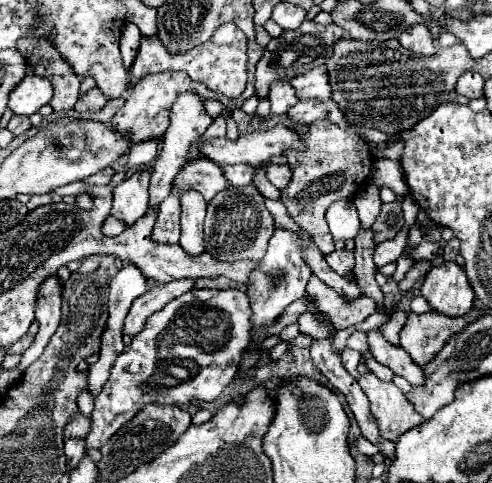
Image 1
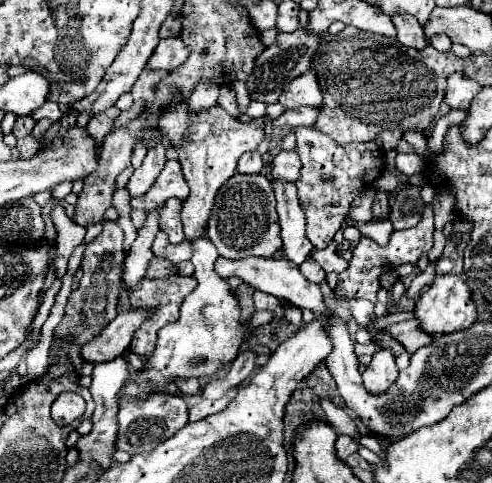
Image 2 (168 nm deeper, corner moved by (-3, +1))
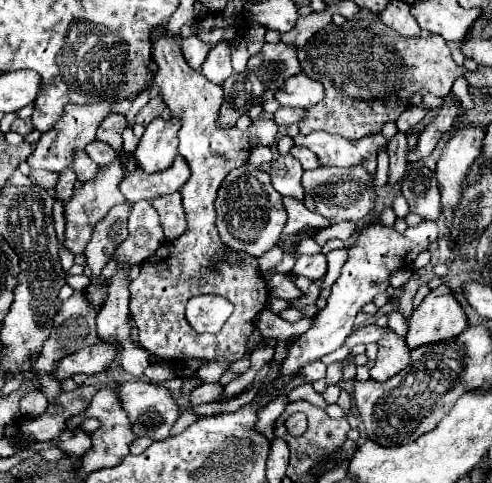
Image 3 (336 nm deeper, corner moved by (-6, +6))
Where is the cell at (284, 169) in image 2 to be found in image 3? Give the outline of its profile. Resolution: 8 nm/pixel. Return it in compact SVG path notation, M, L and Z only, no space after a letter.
M294 146L294 148L290 150L290 154L292 154L294 158L298 158L298 160L300 160L300 164L302 164L302 168L304 168L304 170L314 170L314 168L318 168L318 166L320 166L320 164L318 164L316 154L314 154L314 152L310 152L308 148Z

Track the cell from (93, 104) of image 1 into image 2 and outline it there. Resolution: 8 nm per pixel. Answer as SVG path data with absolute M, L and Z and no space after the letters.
M111 107L111 111L103 111L103 115L95 115L95 119L89 119L87 133L93 141L97 141L97 145L101 145L105 135L113 131L113 121L119 117L119 113L121 111L117 107Z

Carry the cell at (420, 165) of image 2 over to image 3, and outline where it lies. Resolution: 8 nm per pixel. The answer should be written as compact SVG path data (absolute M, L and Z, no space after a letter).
M380 150L378 168L376 168L376 176L374 176L374 190L382 188L386 182L388 182L388 154L386 154L386 150Z

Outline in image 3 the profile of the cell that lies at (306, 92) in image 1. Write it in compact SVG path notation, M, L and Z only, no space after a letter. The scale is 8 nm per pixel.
M296 74L284 82L284 86L274 96L282 106L310 108L324 98L324 90L320 82L306 78L306 74Z

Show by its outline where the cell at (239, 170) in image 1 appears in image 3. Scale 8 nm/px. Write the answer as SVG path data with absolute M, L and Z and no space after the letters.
M256 146L256 148L252 148L252 150L250 150L248 164L258 168L258 166L262 166L262 164L268 164L268 162L272 162L272 158L274 158L274 152L272 152L272 148L268 148L268 146Z

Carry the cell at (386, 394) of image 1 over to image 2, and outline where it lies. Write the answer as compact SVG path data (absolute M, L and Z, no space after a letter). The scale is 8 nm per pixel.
M379 349L363 373L363 383L371 393L383 393L397 379L397 373L399 371L391 349Z

